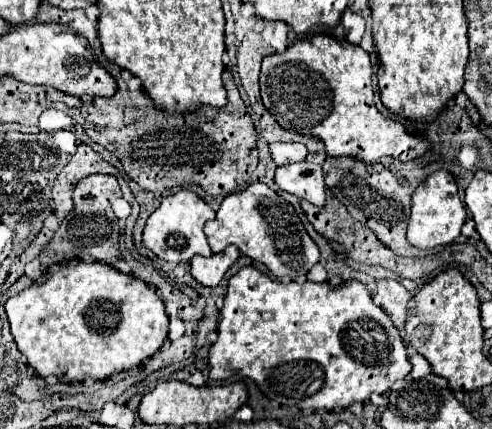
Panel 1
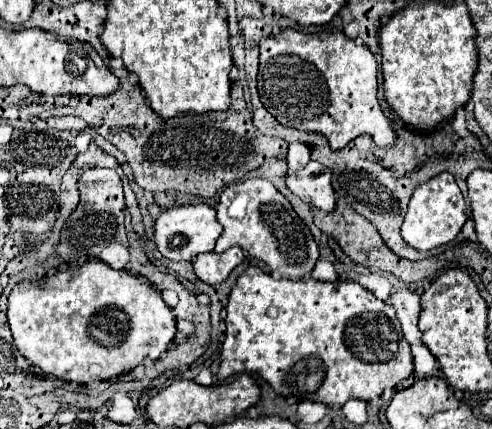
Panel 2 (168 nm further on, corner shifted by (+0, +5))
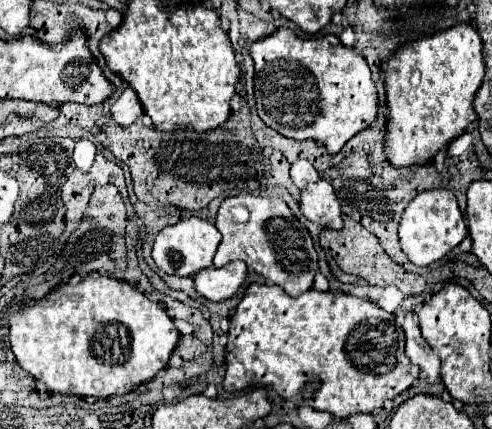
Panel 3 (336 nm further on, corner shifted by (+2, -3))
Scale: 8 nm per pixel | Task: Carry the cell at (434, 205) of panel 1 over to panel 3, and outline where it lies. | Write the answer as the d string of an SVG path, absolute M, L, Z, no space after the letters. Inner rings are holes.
M425 190L417 194L405 208L399 224L399 244L401 250L415 266L429 266L443 258L467 236L467 226L463 214L457 206L455 194L451 190Z

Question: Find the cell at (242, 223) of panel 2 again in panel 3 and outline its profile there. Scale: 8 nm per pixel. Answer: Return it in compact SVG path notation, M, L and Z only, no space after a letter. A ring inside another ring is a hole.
M249 194L225 198L217 212L215 226L223 236L215 254L217 268L223 268L233 260L243 260L249 268L261 274L265 280L281 286L287 296L293 298L313 286L313 278L319 270L313 240L309 230L295 218L283 200Z

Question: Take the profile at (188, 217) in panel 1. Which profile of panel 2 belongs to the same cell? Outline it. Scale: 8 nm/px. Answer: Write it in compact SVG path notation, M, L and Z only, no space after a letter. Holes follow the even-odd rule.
M181 204L161 210L155 220L155 244L159 252L169 260L193 260L203 252L213 252L221 226L215 218L215 210L207 204Z

